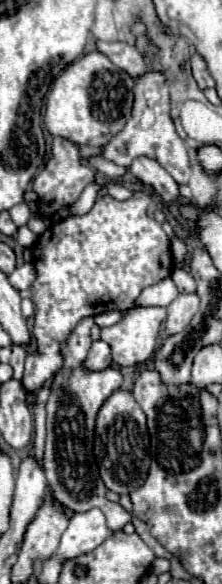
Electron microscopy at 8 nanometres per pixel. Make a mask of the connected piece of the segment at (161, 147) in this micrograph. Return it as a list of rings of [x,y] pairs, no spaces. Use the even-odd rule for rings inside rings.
[[[151,69],[149,73],[145,73],[145,77],[137,79],[135,85],[135,103],[133,103],[133,113],[131,119],[127,121],[125,129],[121,133],[117,133],[101,151],[101,157],[113,161],[115,165],[131,165],[131,161],[139,155],[147,155],[155,161],[159,161],[169,175],[177,181],[177,183],[187,183],[189,175],[191,175],[191,161],[189,161],[189,153],[185,147],[185,141],[177,135],[173,119],[169,115],[171,111],[171,99],[169,96],[169,83],[165,73]]]

